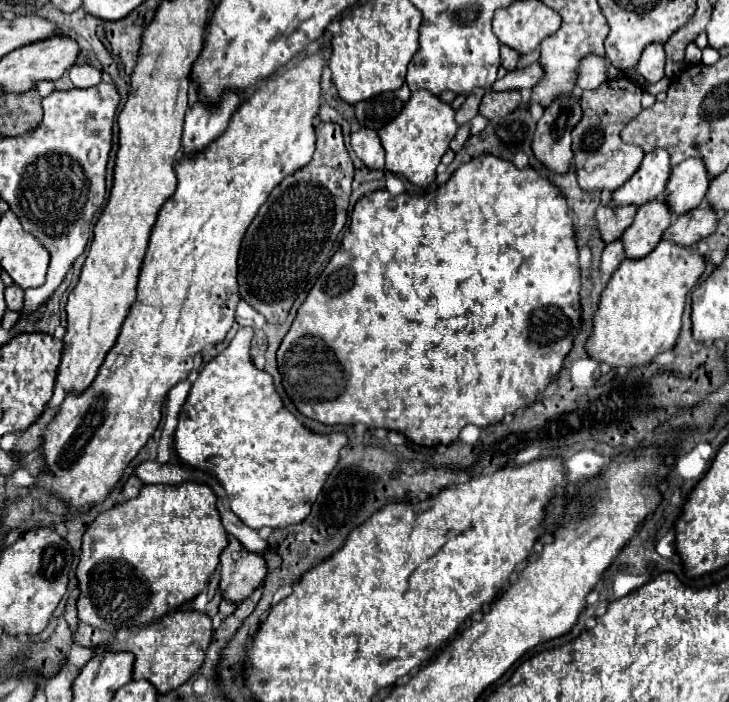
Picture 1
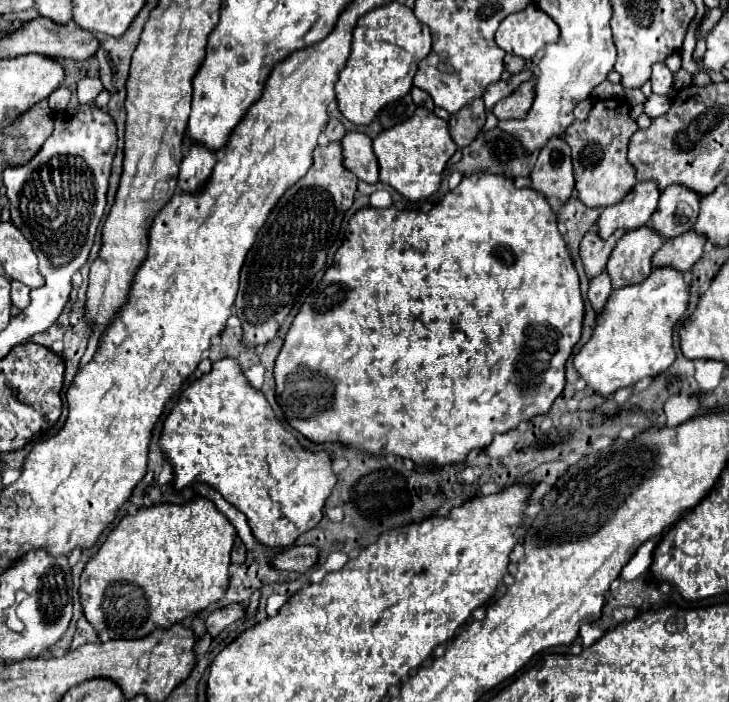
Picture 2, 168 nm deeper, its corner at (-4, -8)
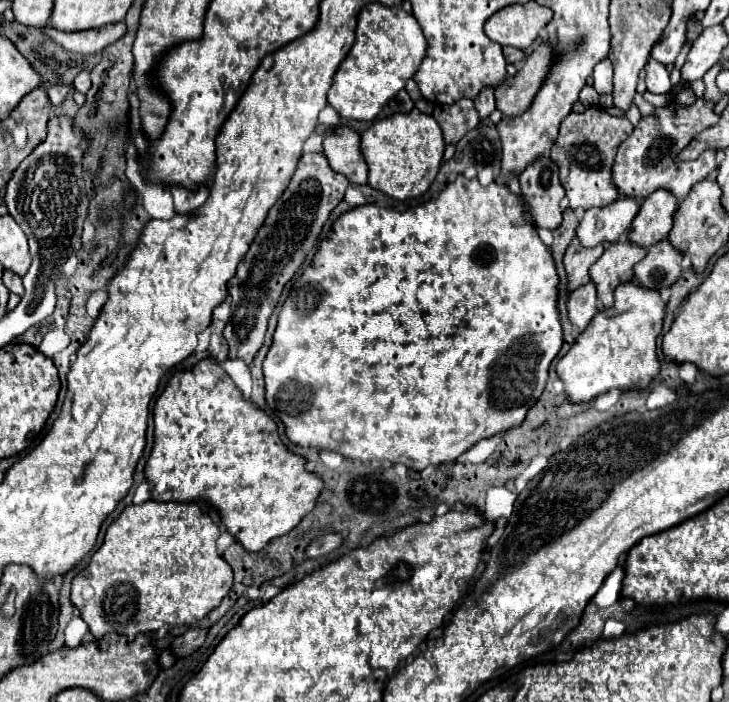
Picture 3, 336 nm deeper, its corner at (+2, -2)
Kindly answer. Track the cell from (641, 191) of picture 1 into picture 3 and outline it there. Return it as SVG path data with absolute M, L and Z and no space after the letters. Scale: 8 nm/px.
M620 196L610 206L590 208L586 210L576 234L586 248L594 248L598 244L610 244L622 238L622 234L630 228L634 216L638 214L640 204L636 198Z

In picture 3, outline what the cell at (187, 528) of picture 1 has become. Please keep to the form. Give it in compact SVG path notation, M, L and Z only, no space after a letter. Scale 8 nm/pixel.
M148 500L142 506L126 506L108 526L104 542L90 558L90 564L72 580L72 602L94 638L118 632L132 640L136 634L156 632L164 624L194 624L204 618L232 588L232 568L216 548L218 536L218 524L194 502Z

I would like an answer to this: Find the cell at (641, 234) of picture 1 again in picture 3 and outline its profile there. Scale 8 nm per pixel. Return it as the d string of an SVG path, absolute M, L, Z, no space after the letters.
M618 240L606 248L606 252L590 268L590 278L596 284L598 300L602 302L602 306L610 306L614 302L616 286L632 280L632 268L644 256L646 248L634 246L634 242L630 240Z

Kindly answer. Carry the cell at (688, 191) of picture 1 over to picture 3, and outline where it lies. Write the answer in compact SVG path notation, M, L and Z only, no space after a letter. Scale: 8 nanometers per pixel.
M660 188L658 192L650 194L642 202L642 208L630 226L630 232L628 232L630 242L648 248L660 240L666 240L670 234L678 204L680 204L678 198L668 190Z

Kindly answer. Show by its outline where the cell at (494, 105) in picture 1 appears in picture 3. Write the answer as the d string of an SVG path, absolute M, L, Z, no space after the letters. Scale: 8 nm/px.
M542 44L524 60L522 68L514 76L504 78L504 82L494 90L496 108L504 116L518 116L530 106L532 98L536 96L548 74L548 68L552 64L550 58L550 46Z

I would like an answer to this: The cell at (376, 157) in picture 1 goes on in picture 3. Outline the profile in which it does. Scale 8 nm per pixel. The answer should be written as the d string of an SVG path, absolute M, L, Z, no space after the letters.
M336 126L324 138L324 154L330 166L352 184L366 184L368 166L360 148L360 134L348 126Z

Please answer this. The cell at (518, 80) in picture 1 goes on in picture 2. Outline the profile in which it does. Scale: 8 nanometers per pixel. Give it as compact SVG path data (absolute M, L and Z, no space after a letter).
M518 72L518 74L510 76L508 80L500 80L500 82L490 84L490 86L486 88L484 96L482 96L482 100L484 100L486 108L488 108L488 110L492 110L492 106L494 106L496 102L500 102L502 98L510 96L510 94L514 92L514 88L516 88L518 84L522 84L524 80L528 80L530 76L532 76L532 72Z

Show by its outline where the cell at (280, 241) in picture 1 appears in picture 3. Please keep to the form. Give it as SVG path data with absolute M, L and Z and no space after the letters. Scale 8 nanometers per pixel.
M308 152L300 158L290 184L270 208L262 228L250 244L250 250L240 260L236 276L228 282L232 312L224 328L224 338L230 344L230 358L242 358L244 362L252 364L252 358L264 344L268 318L276 308L284 286L304 264L308 252L314 248L320 236L324 222L338 202L342 202L348 186L350 182L330 168L322 152Z

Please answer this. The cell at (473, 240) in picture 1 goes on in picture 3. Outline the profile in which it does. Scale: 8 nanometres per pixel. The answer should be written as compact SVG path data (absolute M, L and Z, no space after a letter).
M458 174L456 180L450 182L435 200L408 212L378 208L374 204L352 208L334 222L332 232L322 240L312 266L308 266L296 280L282 304L274 342L264 360L266 402L284 422L290 442L298 446L340 452L342 456L360 462L400 462L412 470L424 470L428 464L454 462L478 440L518 426L542 396L548 380L548 366L562 348L558 284L560 276L556 272L554 258L550 248L540 240L534 222L528 218L524 198L520 194L512 194L504 184L492 182L484 188L478 178L468 180Z

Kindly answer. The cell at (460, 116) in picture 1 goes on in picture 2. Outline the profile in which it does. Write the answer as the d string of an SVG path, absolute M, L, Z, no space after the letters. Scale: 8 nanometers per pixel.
M476 98L468 106L464 106L460 112L450 116L448 130L456 146L464 148L478 136L484 122L486 122L486 108L482 98Z

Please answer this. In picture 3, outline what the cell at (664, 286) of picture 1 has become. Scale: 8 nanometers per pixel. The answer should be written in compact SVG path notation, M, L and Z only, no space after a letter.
M634 282L618 286L614 304L606 310L598 310L590 326L576 338L570 352L556 366L570 400L582 404L610 388L646 388L660 372L656 338L662 332L664 316L666 300L662 300L660 292L642 290L642 286L634 286Z

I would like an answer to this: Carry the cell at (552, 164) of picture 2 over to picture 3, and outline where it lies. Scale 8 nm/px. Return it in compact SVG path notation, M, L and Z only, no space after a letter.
M538 156L520 176L524 200L530 204L534 224L538 228L556 228L562 222L562 190L558 164L548 156Z

